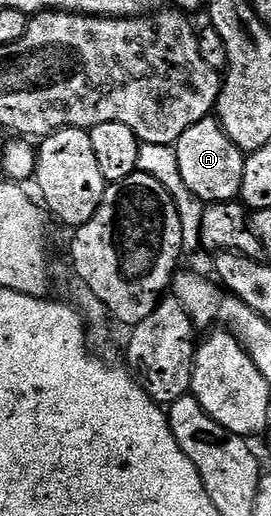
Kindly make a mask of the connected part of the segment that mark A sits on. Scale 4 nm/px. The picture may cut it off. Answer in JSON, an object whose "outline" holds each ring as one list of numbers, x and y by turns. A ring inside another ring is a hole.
{"outline":[[208,116,185,128,175,142,174,149,177,156,181,178,195,198,204,204,209,202,234,202,241,192,241,176,245,172,244,151,229,140,223,131,218,117]]}

